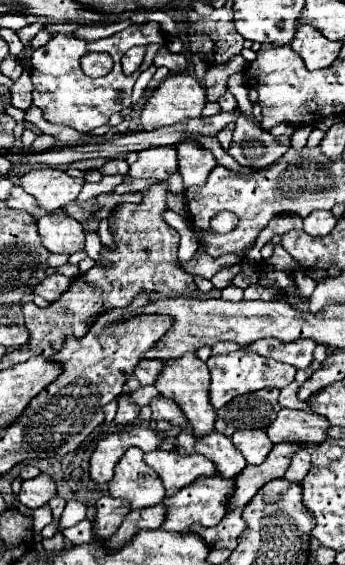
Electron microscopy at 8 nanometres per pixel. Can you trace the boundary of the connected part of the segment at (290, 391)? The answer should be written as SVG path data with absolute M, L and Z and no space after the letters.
M292 381L286 389L280 389L280 405L282 407L290 407L290 409L308 411L310 413L311 409L308 408L308 405L296 397L298 389L300 389L300 385L296 381Z

